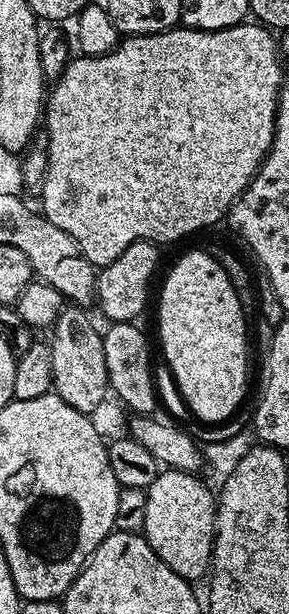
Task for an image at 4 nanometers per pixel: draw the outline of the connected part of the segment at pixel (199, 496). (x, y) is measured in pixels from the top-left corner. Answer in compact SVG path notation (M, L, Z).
M166 468L159 471L158 477L150 483L146 489L148 507L144 514L144 526L142 532L146 541L152 546L152 550L164 562L164 566L171 568L180 578L197 582L205 577L210 570L210 557L214 555L214 509L216 496L213 491L209 492L198 481L199 477L193 472L181 472L175 468Z

